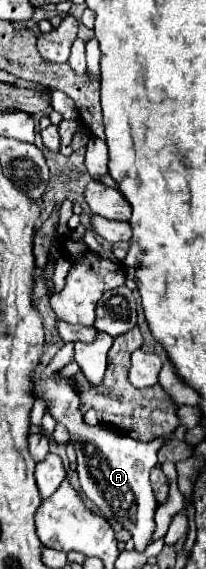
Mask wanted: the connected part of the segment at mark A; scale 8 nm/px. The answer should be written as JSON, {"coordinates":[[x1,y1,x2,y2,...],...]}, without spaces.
{"coordinates":[[75,361,67,363,59,369,59,377,55,373,37,385,37,391,43,391,43,399,47,409,55,417,57,423,63,423,71,431,71,439,77,447,77,475,81,483,81,491,97,505,99,513,105,517,113,517,119,521,133,537,135,551,145,551,153,529,155,529,155,497,149,485,149,471,157,465,157,451,163,439,155,439,155,443,135,441,123,433,111,433,100,425,90,426,83,423,83,415,79,411,79,395,75,395,75,387,65,379,75,375,79,365]]}

